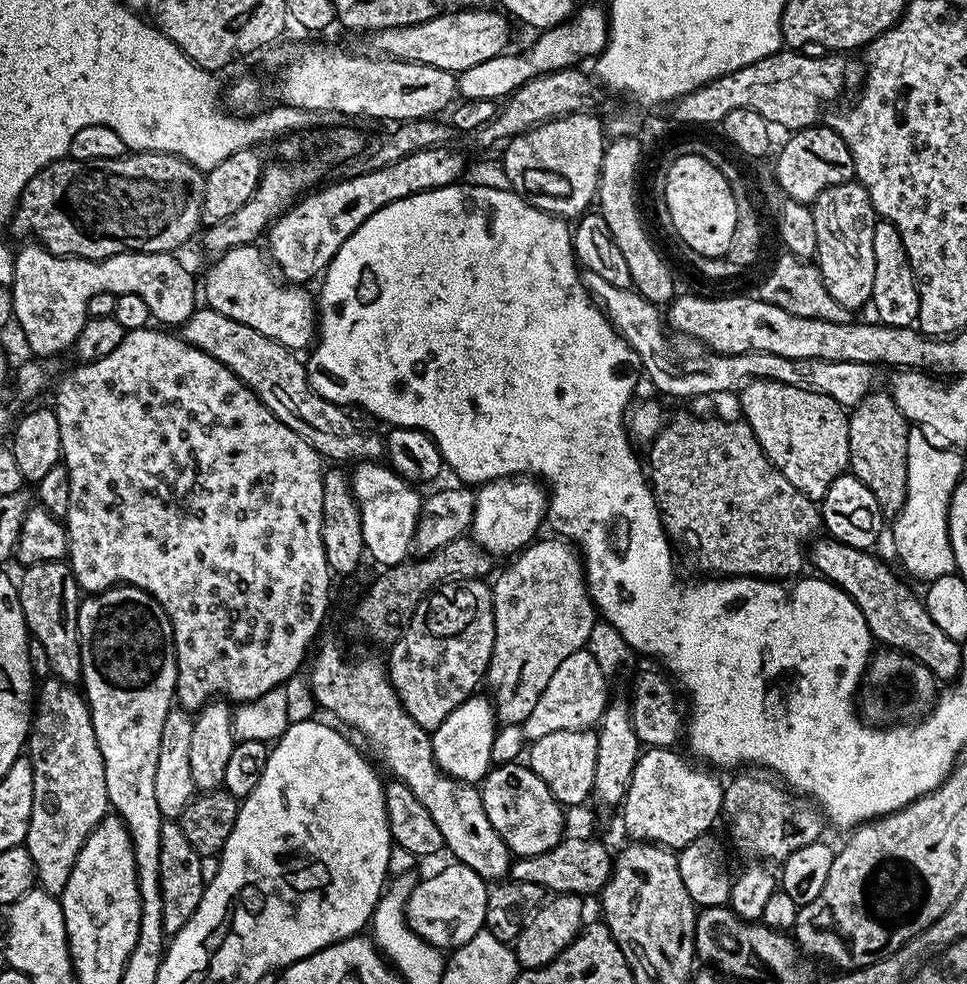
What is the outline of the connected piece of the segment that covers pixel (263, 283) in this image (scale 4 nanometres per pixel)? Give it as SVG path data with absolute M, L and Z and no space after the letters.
M242 244L213 263L216 265L209 270L204 288L202 284L207 307L242 322L242 326L258 330L258 334L266 334L266 338L277 340L282 346L293 350L311 349L318 336L318 304L313 293L311 296L307 287L289 286L277 279L269 261L262 252L260 257L258 249L256 244Z

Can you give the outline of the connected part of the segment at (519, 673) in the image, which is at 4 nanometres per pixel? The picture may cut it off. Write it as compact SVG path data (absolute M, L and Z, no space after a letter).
M537 539L511 561L512 565L491 585L492 613L494 614L494 650L488 663L486 685L492 691L497 721L501 725L523 725L524 719L534 710L534 702L546 690L550 674L562 666L570 654L581 651L592 636L598 621L598 609L584 583L584 565L577 549L567 539Z

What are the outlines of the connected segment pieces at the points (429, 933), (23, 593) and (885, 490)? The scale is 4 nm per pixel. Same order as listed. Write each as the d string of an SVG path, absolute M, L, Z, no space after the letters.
M460 861L448 864L444 870L432 875L431 878L418 880L413 885L405 904L405 916L411 929L427 944L434 945L435 948L441 950L453 950L460 946L467 946L471 938L485 927L490 910L488 907L490 888L487 881Z
M55 560L54 562L29 564L23 571L24 573L21 574L20 580L18 576L18 591L22 614L30 636L38 639L45 646L51 675L55 679L65 680L66 683L75 685L80 680L80 671L82 670L80 635L78 634L78 614L80 613L82 596L77 589L76 580L72 577L72 569L64 560Z
M873 390L851 409L848 418L848 466L874 494L885 517L895 518L903 509L907 496L907 438L909 422L892 400L891 391Z

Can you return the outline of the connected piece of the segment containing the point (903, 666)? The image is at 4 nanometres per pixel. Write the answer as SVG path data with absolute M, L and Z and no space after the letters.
M880 650L871 657L866 669L866 683L858 692L858 704L862 709L863 719L872 726L895 726L901 722L922 720L932 714L937 699L938 681L936 675L922 662L909 656L907 652L895 650Z

